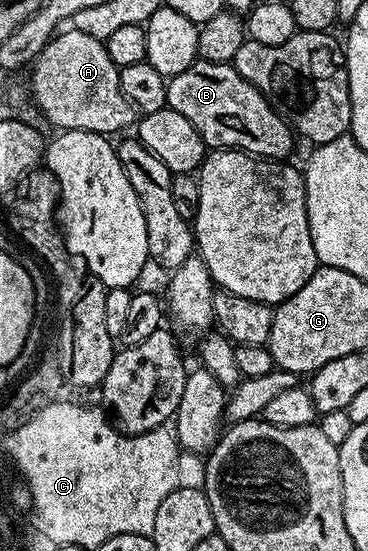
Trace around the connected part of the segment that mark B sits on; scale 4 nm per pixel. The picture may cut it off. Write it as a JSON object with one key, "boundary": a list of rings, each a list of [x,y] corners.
{"boundary":[[[201,58],[194,61],[192,66],[188,66],[188,70],[184,70],[184,74],[176,74],[169,77],[166,81],[166,107],[176,110],[180,114],[184,114],[184,118],[188,118],[188,122],[192,122],[192,126],[196,126],[196,130],[200,134],[200,138],[206,143],[207,149],[210,150],[237,150],[240,152],[248,152],[251,156],[259,158],[269,158],[271,160],[281,161],[294,148],[295,133],[289,124],[283,120],[282,115],[272,107],[264,98],[264,94],[260,90],[256,90],[256,86],[252,86],[243,76],[234,69],[233,63],[217,64],[216,62],[208,62]]]}

